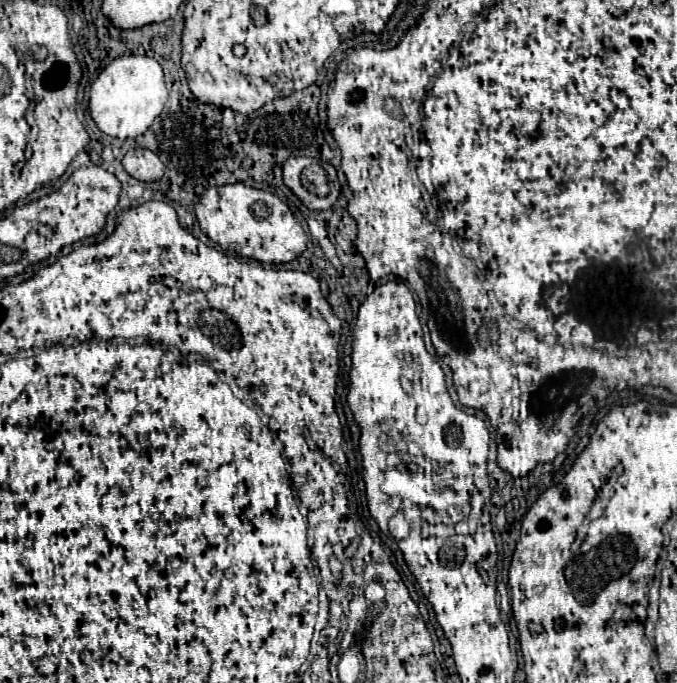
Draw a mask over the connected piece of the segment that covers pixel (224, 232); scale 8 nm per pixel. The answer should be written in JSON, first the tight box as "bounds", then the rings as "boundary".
{"bounds":[195,182,307,264],"boundary":[[[241,182],[209,188],[195,206],[195,216],[201,230],[211,242],[219,244],[225,252],[241,258],[251,258],[261,264],[291,262],[301,256],[307,246],[303,226],[295,220],[285,202],[267,190],[257,190]]]}

